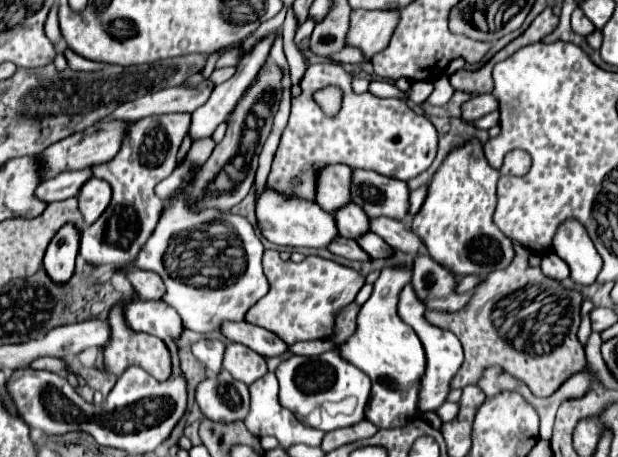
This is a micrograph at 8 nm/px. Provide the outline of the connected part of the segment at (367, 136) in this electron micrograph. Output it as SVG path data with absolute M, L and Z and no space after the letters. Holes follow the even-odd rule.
M334 61L310 65L300 87L302 93L292 99L290 121L272 161L272 171L266 181L268 189L286 197L316 201L318 173L326 165L342 163L352 169L372 169L380 175L402 181L420 175L432 165L438 151L438 131L426 117L416 115L406 101L380 99L372 93L354 93L352 73ZM326 85L338 85L344 91L344 107L336 117L326 117L312 99L312 93Z

